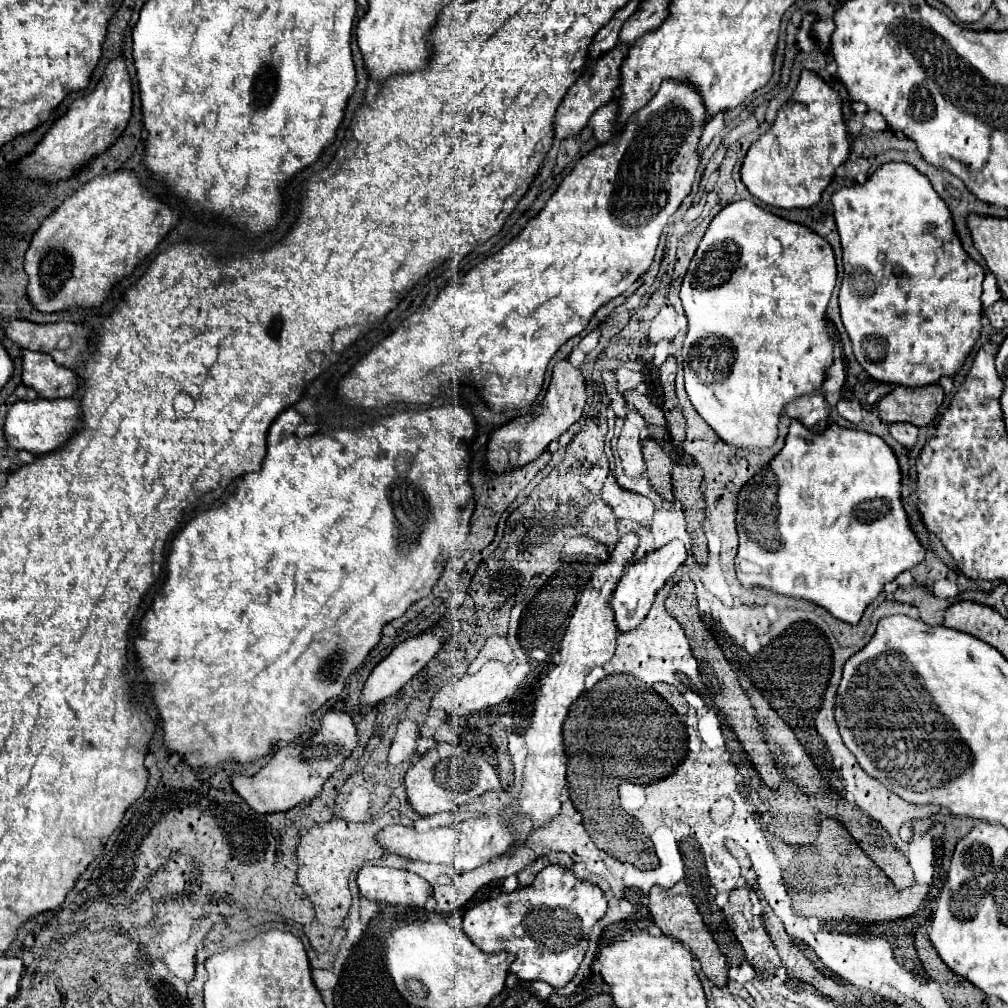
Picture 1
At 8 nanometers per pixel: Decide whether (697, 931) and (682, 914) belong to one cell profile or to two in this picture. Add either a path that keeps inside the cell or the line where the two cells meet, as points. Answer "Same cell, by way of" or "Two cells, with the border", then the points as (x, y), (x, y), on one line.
Same cell, by way of (697, 922)

